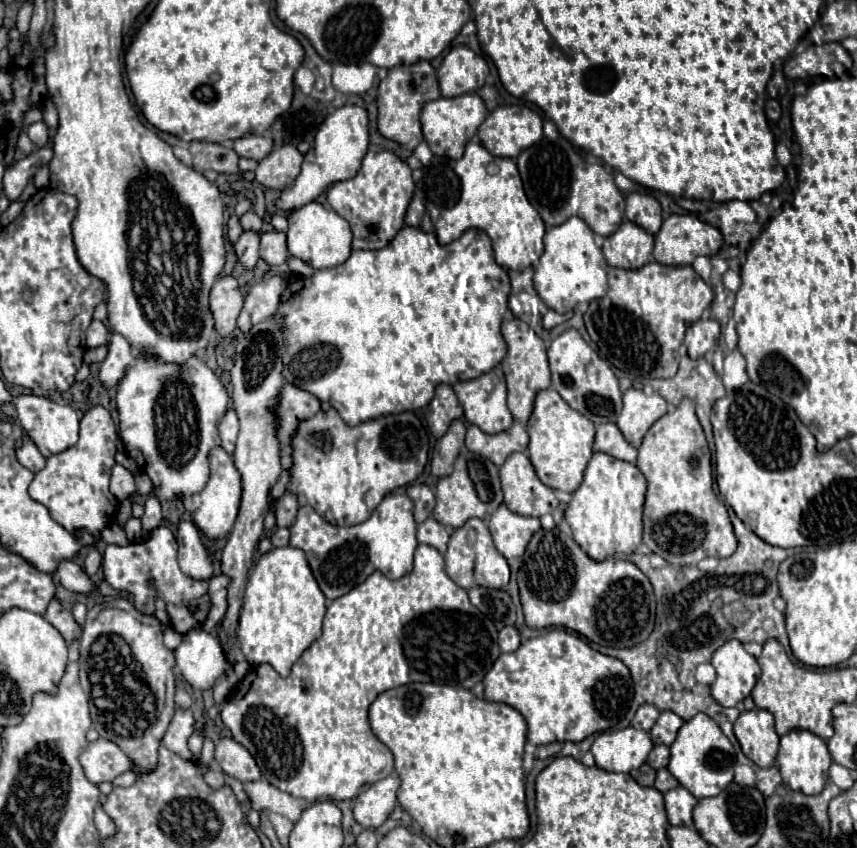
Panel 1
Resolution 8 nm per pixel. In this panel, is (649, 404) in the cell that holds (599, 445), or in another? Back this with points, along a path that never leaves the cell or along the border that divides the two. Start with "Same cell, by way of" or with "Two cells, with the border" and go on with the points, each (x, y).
Two cells, with the border (616, 422), (626, 441), (637, 448)

